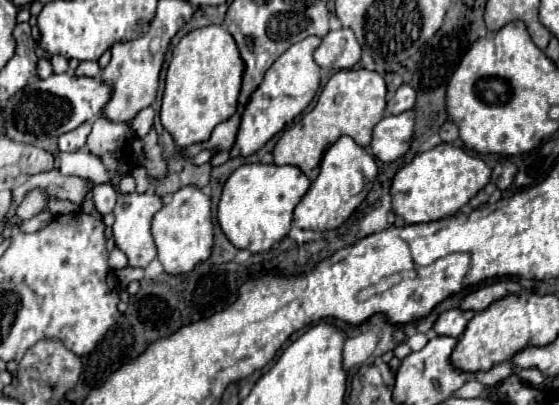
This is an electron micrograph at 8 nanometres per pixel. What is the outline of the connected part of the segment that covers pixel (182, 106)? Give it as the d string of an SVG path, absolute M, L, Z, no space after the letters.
M225 25L195 29L179 41L167 69L161 105L161 123L179 149L207 141L211 131L235 113L243 71L245 63Z

